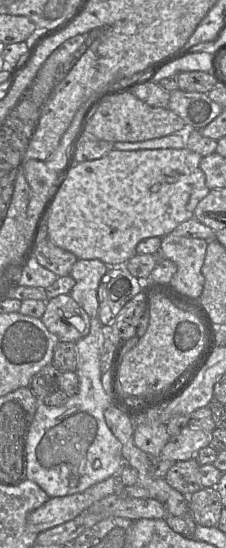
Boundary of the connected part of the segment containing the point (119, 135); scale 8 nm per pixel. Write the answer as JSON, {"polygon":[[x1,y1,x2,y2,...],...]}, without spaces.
{"polygon":[[132,93,112,96,105,100,93,113,86,126,86,132,89,134,113,143,141,142,176,132,186,133,186,130,184,120,168,107,152,107]]}

